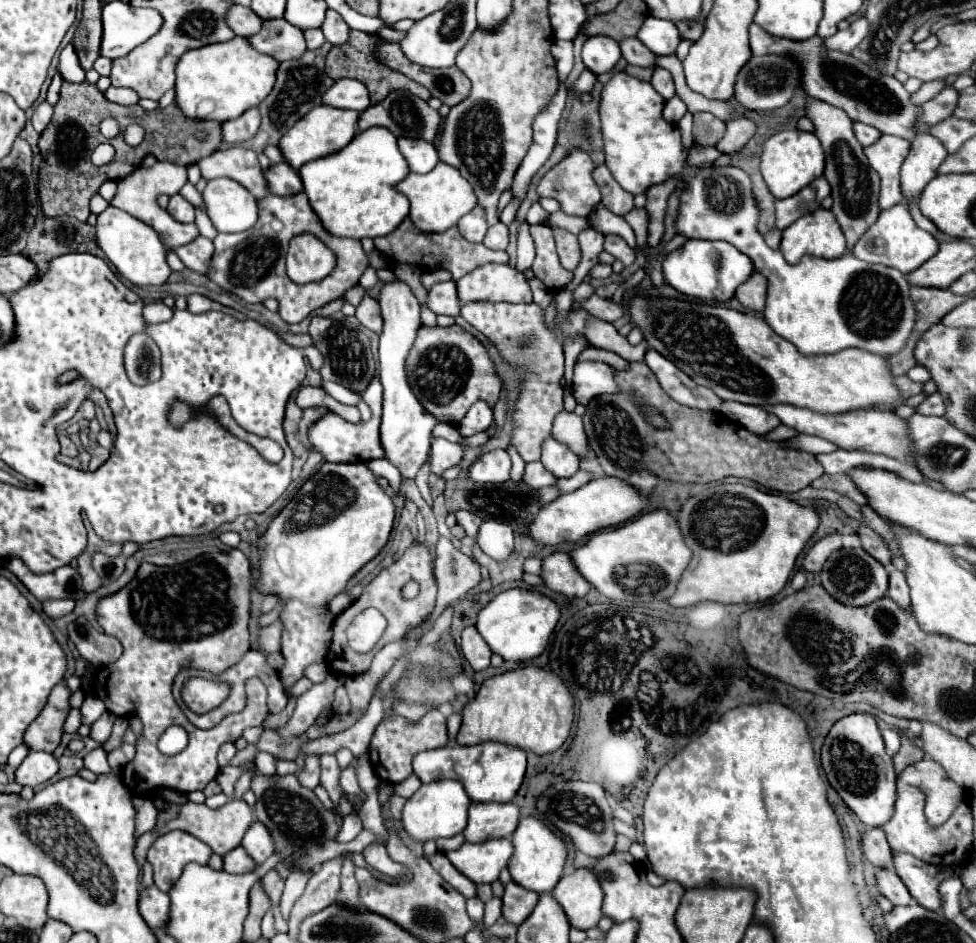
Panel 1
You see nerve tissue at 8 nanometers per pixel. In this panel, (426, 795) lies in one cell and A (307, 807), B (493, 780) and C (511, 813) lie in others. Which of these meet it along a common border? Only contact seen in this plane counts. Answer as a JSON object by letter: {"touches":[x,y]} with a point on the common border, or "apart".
{"A":"apart","B":{"touches":[453,779]},"C":{"touches":[467,817]}}

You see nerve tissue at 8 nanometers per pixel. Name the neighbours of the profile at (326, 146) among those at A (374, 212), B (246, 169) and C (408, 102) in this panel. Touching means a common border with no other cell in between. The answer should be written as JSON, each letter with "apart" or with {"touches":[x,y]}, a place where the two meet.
{"A":{"touches":[330,153]},"B":"apart","C":{"touches":[357,122]}}

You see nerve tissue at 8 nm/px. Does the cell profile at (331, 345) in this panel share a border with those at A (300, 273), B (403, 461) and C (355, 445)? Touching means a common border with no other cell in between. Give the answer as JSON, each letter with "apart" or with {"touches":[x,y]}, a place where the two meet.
{"A":"apart","B":{"touches":[376,366]},"C":{"touches":[368,384]}}

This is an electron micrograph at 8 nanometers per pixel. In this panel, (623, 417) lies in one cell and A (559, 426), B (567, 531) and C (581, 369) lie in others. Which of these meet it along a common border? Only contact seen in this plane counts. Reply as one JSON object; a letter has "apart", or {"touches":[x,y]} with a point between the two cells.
{"A":{"touches":[585,433]},"B":{"touches":[615,477]},"C":{"touches":[608,393]}}

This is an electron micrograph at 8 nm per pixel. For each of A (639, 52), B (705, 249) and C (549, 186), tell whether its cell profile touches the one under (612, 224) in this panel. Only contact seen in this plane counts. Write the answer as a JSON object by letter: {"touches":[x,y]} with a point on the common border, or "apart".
{"A":"apart","B":"apart","C":{"touches":[594,209]}}

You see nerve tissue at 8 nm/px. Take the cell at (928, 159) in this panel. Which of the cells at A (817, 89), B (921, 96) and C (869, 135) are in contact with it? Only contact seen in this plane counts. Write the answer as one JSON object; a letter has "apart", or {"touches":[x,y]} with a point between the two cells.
{"A":{"touches":[918,134]},"B":"apart","C":"apart"}

